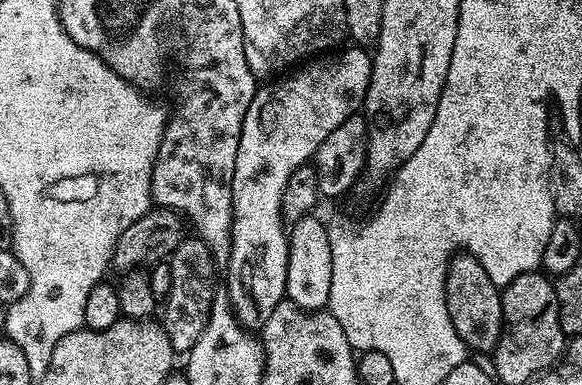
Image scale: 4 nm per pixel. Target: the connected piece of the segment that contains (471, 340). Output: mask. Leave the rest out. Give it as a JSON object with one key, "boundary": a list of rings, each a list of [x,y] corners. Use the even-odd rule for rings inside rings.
{"boundary":[[[462,252],[451,258],[446,268],[446,307],[456,328],[456,336],[464,340],[467,351],[493,355],[502,335],[502,290],[484,272],[484,264],[471,254]]]}

